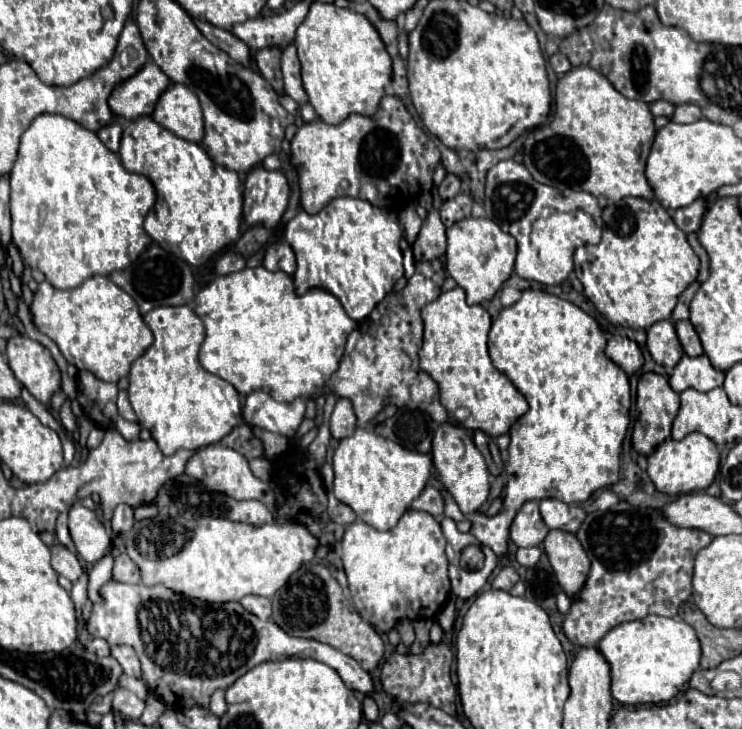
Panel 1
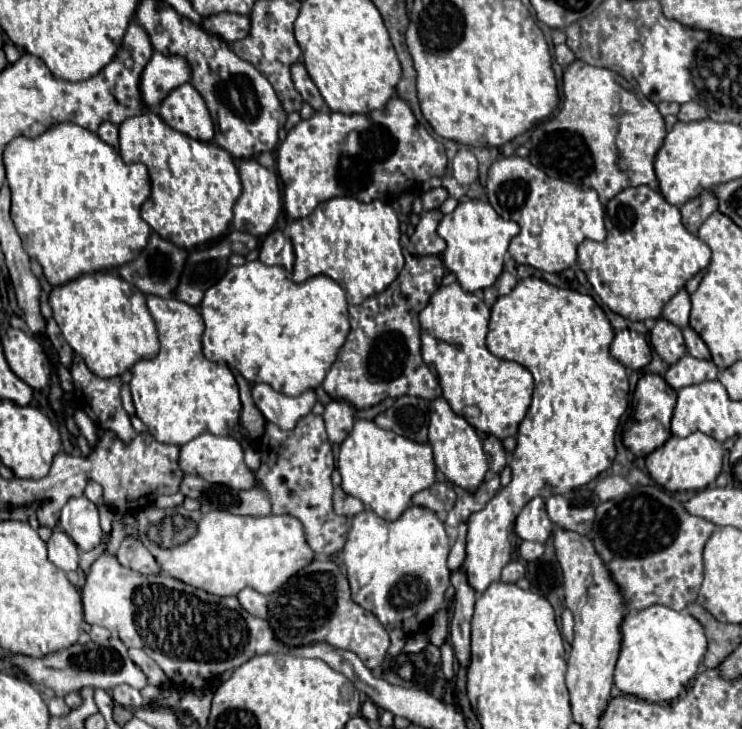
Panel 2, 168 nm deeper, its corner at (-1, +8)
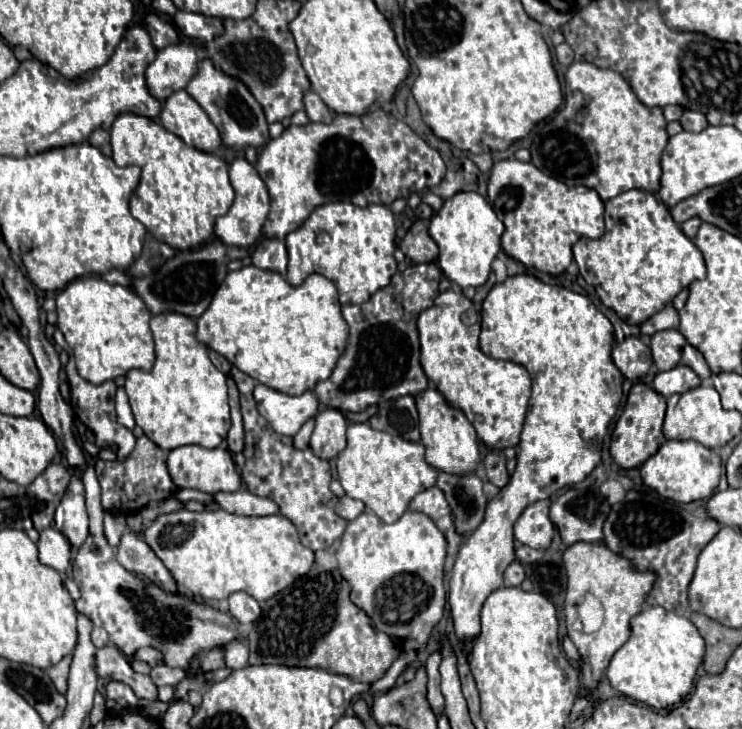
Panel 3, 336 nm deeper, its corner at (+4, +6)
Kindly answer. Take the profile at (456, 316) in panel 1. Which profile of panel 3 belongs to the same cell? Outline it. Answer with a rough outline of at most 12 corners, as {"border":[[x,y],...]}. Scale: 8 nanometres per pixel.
{"border":[[454,290],[418,316],[420,362],[478,438],[516,448],[530,374],[478,348]]}

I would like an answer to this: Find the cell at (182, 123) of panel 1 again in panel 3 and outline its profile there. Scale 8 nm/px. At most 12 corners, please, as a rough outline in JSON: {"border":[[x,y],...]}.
{"border":[[174,92],[160,124],[202,152],[222,146],[218,128],[186,94]]}

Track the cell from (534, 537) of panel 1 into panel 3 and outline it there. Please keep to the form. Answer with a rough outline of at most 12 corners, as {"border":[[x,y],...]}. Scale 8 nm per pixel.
{"border":[[546,500],[530,504],[514,538],[546,550],[554,536]]}

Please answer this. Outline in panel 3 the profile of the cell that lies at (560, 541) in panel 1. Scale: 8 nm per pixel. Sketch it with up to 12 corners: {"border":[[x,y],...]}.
{"border":[[568,546],[566,628],[592,692],[656,574]]}

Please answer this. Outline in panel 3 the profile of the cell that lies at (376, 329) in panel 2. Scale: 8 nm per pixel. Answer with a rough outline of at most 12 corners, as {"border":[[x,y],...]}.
{"border":[[436,262],[396,272],[344,304],[348,346],[318,400],[362,412],[428,388],[418,314],[438,296]]}

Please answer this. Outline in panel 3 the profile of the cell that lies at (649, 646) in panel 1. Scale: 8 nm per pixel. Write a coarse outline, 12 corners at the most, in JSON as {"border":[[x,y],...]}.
{"border":[[646,606],[606,668],[624,696],[680,704],[704,658],[686,616]]}

